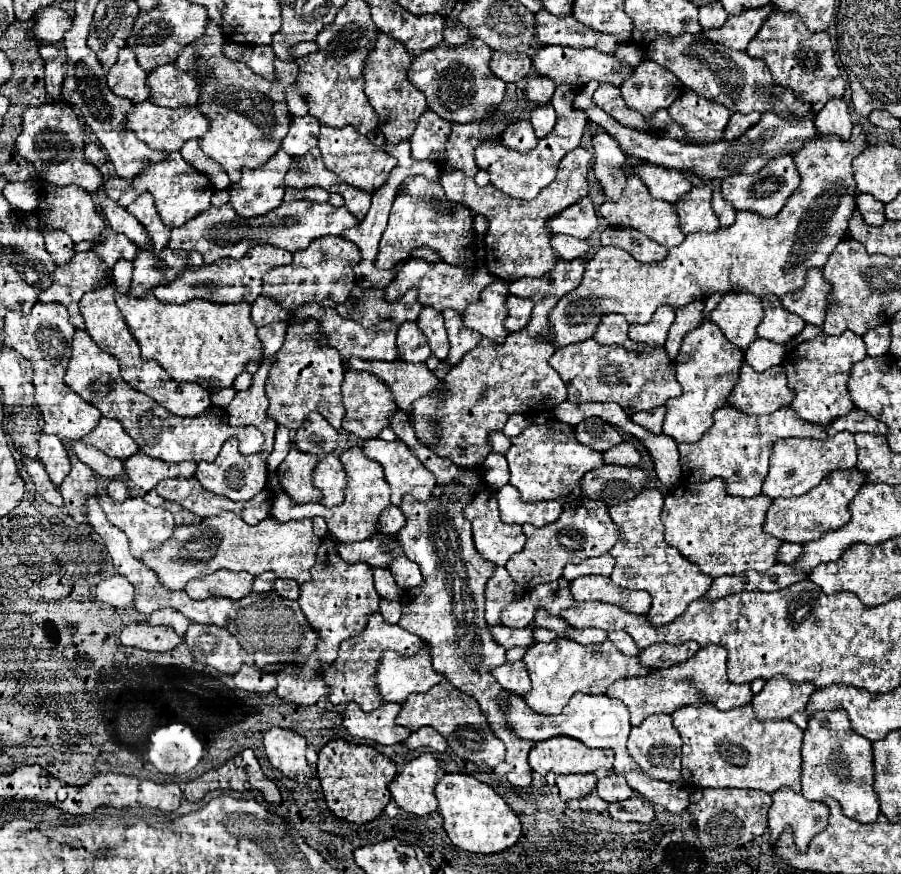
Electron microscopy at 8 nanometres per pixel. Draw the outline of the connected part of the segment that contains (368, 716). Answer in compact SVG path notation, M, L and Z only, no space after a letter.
M347 703L343 713L343 727L353 737L371 739L379 745L403 743L409 737L405 727L395 727L395 717L399 715L399 703L385 703L383 707L365 713L357 703Z

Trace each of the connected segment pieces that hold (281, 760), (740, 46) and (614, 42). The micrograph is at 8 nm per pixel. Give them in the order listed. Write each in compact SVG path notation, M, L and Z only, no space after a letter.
M269 729L263 739L269 763L279 769L287 779L307 785L313 779L313 771L305 759L305 737L287 729Z
M765 5L759 9L747 9L741 15L733 15L725 21L721 29L703 31L703 35L715 43L721 43L725 47L731 47L735 51L745 51L749 41L757 35L765 19L771 15L773 7Z
M541 10L535 17L535 37L539 45L559 45L573 49L597 49L601 53L615 53L619 45L625 41L615 39L613 35L605 35L599 31L591 31L577 23L571 15L567 19L555 19L555 15Z

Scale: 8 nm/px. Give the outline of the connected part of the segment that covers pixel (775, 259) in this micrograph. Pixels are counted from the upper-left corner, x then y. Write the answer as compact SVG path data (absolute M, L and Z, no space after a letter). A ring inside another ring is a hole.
M861 125L853 127L849 141L817 133L799 151L793 151L801 183L775 219L741 211L737 213L737 221L727 229L687 235L679 247L667 253L663 263L645 265L623 249L599 247L585 265L581 285L563 295L549 313L549 339L555 349L593 337L605 313L619 313L629 323L647 323L655 309L665 303L685 307L695 299L707 299L731 287L757 297L783 297L789 291L801 289L807 271L823 269L831 251L847 233L847 221L855 211L857 197L851 161L865 147L869 147L869 141Z

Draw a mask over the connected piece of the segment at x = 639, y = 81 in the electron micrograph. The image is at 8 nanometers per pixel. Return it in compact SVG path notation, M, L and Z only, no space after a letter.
M641 61L635 75L623 83L621 97L625 105L651 119L657 109L669 109L671 103L683 93L683 85L671 71L659 67L655 61Z

